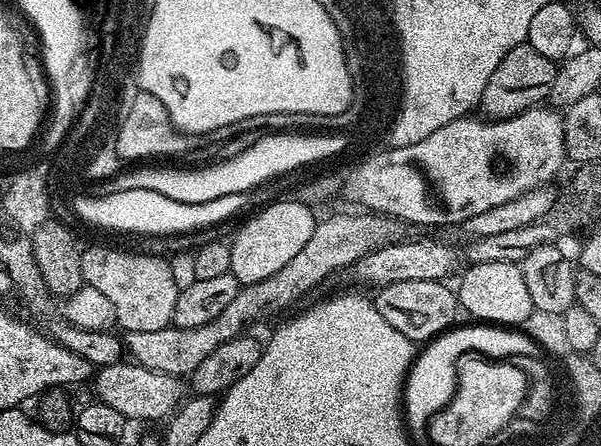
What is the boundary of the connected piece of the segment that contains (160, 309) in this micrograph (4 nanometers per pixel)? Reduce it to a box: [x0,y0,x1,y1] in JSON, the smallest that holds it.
[80,246,179,332]

